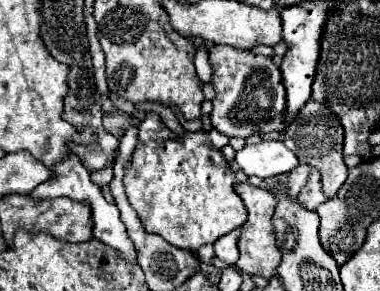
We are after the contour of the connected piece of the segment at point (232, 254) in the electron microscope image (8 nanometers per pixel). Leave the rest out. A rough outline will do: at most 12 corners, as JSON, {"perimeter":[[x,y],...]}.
{"perimeter":[[239,231],[215,241],[215,255],[229,265],[239,259]]}

